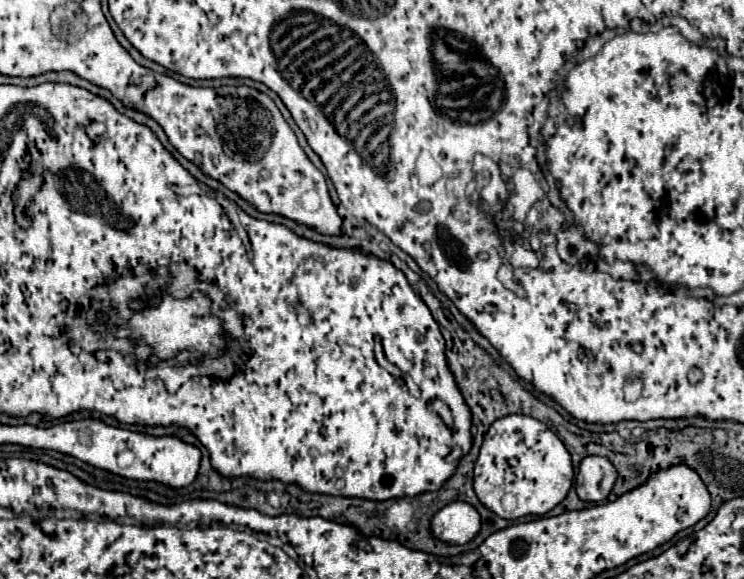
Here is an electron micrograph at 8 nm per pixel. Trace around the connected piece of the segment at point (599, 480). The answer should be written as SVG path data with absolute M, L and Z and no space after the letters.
M587 456L581 460L579 474L575 478L575 490L581 500L601 502L609 496L617 480L617 470L603 456Z

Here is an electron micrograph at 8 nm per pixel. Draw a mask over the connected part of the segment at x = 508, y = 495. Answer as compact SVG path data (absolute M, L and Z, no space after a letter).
M511 414L495 420L475 462L475 494L493 514L515 520L527 514L543 516L565 500L573 486L573 464L565 444L539 420Z

